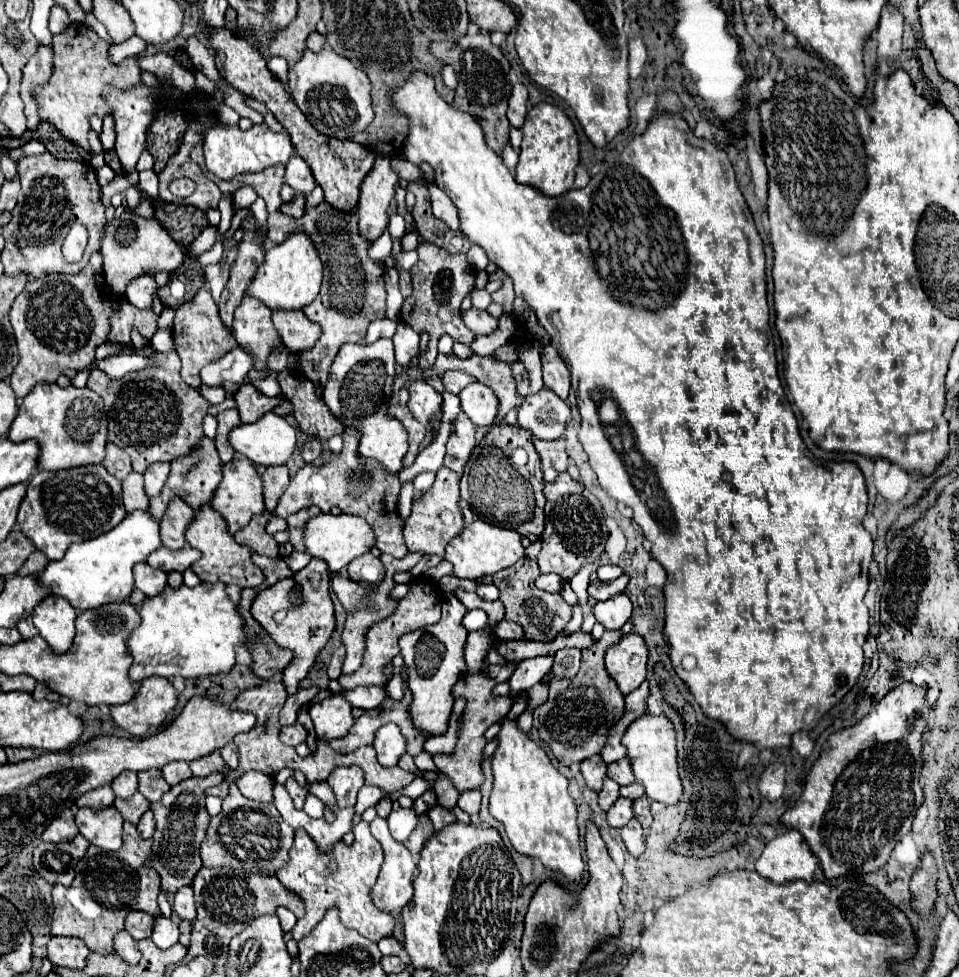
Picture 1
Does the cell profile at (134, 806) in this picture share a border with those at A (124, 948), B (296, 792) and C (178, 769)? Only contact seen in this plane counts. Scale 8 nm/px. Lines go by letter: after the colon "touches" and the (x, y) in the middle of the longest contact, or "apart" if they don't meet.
A: apart
B: apart
C: apart

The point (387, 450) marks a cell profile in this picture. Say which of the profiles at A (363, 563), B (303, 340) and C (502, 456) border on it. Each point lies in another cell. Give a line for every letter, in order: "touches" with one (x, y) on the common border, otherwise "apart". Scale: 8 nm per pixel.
A: apart
B: apart
C: apart

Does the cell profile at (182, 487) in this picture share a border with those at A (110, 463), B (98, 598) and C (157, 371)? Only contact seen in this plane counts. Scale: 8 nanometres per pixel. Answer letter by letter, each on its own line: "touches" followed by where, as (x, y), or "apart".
A: apart
B: touches (152, 517)
C: touches (178, 456)

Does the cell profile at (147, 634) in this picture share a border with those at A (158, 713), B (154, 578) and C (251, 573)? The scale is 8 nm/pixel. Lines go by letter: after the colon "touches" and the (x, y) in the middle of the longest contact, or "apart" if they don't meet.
A: touches (154, 675)
B: touches (156, 592)
C: touches (213, 582)

